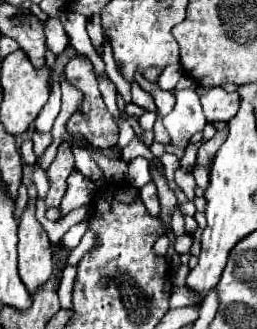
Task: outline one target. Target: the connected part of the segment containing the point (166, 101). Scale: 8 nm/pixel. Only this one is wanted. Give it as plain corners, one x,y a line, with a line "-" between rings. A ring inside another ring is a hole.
137,72
135,74
137,83
147,92
153,95
155,104
162,117
168,115
175,106
175,96
170,91
164,91
159,88
158,83
150,83

